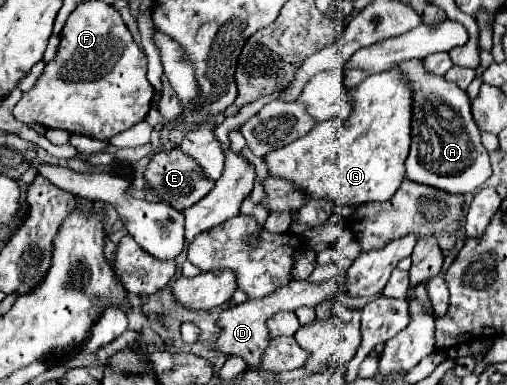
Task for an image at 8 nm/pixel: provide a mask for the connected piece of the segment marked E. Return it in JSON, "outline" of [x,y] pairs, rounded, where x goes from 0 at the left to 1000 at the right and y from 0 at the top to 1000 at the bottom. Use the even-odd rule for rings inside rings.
{"outline":[[[339,384],[339,390],[320,390],[312,400],[300,405],[292,436],[288,436],[288,468],[296,478],[296,488],[316,504],[327,525],[335,525],[347,545],[367,545],[379,530],[387,530],[391,519],[398,519],[414,494],[418,494],[418,473],[410,462],[402,462],[402,452],[394,447],[391,426],[367,405],[355,384]]]}

